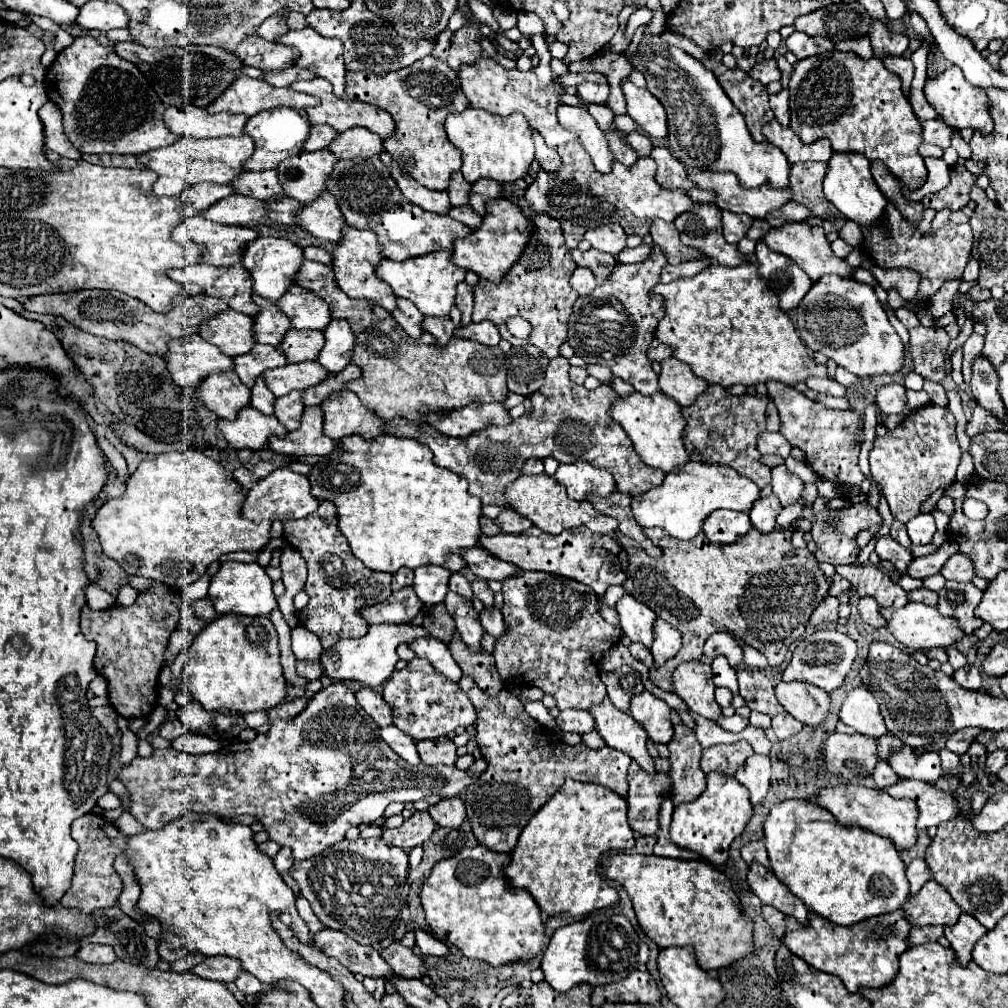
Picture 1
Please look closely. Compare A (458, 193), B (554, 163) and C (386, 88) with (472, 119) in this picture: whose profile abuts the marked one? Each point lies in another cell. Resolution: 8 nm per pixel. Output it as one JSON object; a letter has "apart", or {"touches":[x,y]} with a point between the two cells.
{"A":{"touches":[464,177]},"B":{"touches":[533,143]},"C":{"touches":[448,137]}}

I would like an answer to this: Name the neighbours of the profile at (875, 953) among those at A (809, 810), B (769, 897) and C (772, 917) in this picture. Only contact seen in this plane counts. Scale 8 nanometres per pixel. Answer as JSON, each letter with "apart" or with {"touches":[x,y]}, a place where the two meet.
{"A":{"touches":[853,924]},"B":{"touches":[798,920]},"C":{"touches":[785,927]}}

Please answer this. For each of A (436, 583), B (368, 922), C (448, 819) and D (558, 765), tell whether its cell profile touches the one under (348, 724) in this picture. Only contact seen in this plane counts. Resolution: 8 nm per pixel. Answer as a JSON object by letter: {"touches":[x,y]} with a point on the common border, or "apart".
{"A":"apart","B":{"touches":[320,853]},"C":{"touches":[453,796]},"D":{"touches":[472,784]}}

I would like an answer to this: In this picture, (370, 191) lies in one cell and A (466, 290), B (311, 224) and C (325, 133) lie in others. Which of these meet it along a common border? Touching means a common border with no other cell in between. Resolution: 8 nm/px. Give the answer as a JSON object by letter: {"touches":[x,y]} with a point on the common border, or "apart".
{"A":"apart","B":{"touches":[338,205]},"C":"apart"}

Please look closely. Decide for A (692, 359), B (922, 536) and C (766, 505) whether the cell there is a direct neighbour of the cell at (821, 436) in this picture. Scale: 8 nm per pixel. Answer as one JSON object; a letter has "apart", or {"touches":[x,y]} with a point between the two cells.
{"A":{"touches":[779,381]},"B":"apart","C":"apart"}

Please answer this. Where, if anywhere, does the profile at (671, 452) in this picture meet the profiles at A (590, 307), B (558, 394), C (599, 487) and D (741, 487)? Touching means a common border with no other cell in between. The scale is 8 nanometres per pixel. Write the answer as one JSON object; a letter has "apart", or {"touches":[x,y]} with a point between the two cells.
{"A":{"touches":[645,394]},"B":{"touches":[631,440]},"C":"apart","D":{"touches":[678,467]}}

